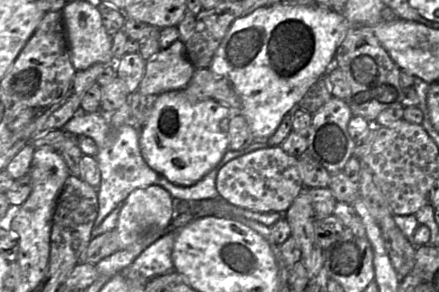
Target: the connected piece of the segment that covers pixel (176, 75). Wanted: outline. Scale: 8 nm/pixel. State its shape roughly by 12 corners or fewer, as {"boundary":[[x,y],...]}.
{"boundary":[[178,39],[146,61],[135,91],[183,90],[194,71]]}

